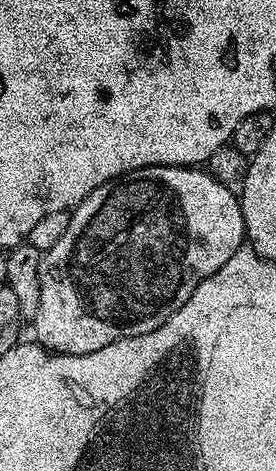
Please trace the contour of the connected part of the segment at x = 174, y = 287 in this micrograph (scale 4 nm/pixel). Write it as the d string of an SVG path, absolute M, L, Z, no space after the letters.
M154 166L126 172L118 179L98 186L98 190L94 190L76 208L71 209L66 234L62 234L62 238L58 238L58 242L54 242L54 246L50 246L50 250L41 255L40 297L34 317L35 343L47 348L49 352L62 356L77 356L78 354L94 354L94 350L102 350L102 346L110 346L110 342L118 342L122 338L150 334L184 305L186 298L194 294L194 290L203 280L210 278L210 274L222 270L222 266L226 266L226 262L234 258L234 254L242 247L245 240L244 219L237 193L222 186L222 182L215 180L203 167Z

